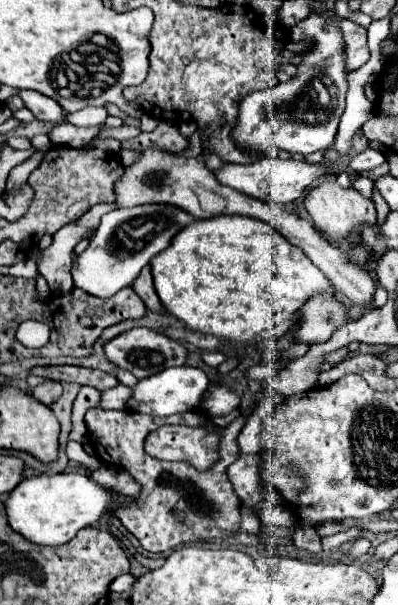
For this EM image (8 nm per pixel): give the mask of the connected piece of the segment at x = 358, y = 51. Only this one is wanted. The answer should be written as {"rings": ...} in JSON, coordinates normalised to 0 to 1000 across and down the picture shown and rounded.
{"rings":[[[862,31],[857,51],[867,55],[867,68],[872,68],[872,117],[892,117],[907,107],[917,107],[927,98],[922,48]]]}

